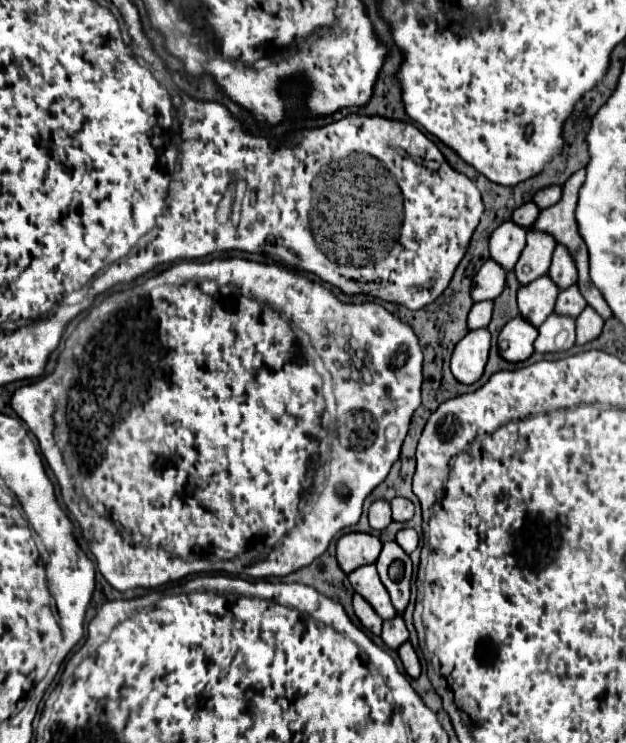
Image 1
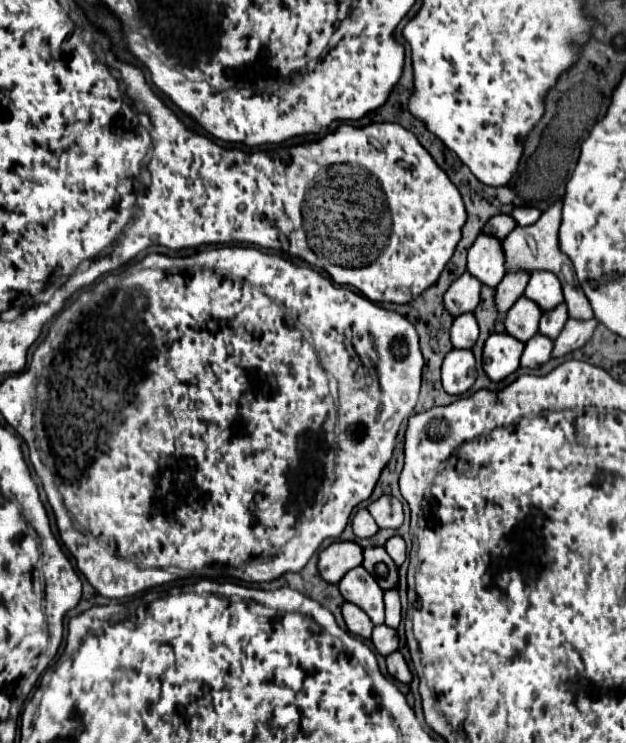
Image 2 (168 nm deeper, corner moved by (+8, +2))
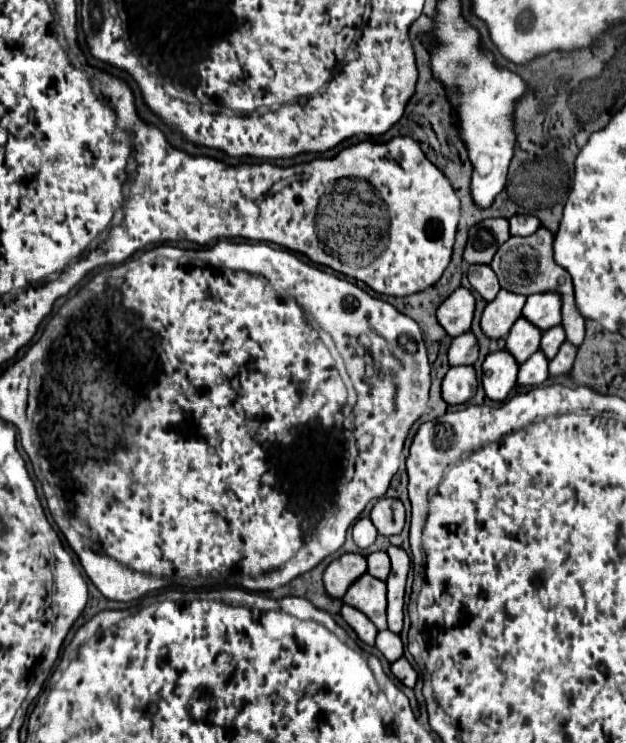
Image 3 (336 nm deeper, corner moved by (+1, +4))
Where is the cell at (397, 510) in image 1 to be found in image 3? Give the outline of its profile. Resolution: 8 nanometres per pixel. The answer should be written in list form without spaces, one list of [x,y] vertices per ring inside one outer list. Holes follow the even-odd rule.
[[[381,498],[371,510],[371,522],[383,536],[393,536],[403,530],[405,508],[397,498]]]

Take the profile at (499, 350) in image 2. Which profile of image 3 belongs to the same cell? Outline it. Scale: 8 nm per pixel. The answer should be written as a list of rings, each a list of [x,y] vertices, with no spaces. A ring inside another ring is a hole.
[[[499,350],[489,354],[483,362],[481,376],[487,398],[493,402],[503,402],[517,382],[517,370],[519,366],[515,364],[513,356],[509,356],[509,352]]]

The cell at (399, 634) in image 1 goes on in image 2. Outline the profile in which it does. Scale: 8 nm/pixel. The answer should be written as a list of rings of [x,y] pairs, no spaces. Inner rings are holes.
[[[386,624],[374,626],[372,642],[374,642],[374,648],[376,648],[382,656],[388,656],[388,654],[392,654],[394,650],[398,650],[398,634],[396,634],[394,628],[390,628],[390,626],[386,626]]]

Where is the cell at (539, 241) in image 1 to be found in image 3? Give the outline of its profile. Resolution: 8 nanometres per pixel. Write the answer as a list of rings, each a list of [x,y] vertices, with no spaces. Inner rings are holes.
[[[501,290],[493,302],[489,302],[481,316],[481,330],[487,338],[499,340],[505,338],[515,324],[515,320],[521,316],[525,304],[525,296],[517,296],[513,292]]]

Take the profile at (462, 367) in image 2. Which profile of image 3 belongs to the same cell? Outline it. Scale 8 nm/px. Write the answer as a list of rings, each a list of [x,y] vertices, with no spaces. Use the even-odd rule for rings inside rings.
[[[473,366],[469,368],[449,368],[447,376],[443,378],[441,396],[449,406],[465,404],[477,390],[477,376]]]

